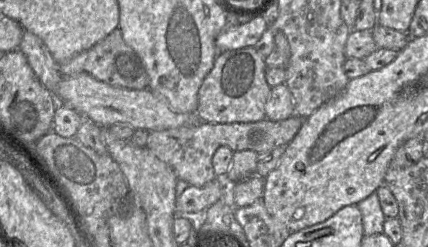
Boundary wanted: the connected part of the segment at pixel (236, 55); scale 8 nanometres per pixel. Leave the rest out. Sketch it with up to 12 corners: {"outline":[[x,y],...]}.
{"outline":[[254,46],[219,51],[198,118],[265,119],[272,88]]}

